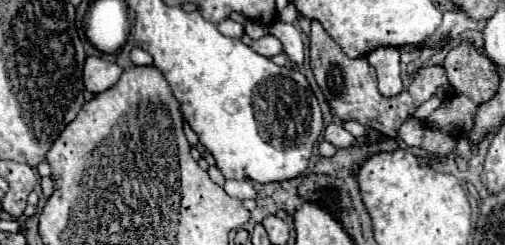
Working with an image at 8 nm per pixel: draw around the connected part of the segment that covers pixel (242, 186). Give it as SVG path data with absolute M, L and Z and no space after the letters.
M227 180L223 190L231 196L231 198L239 198L239 200L245 200L245 198L255 198L255 188L249 180Z

